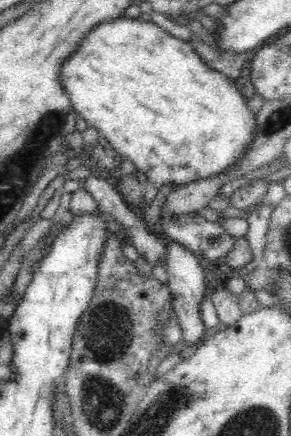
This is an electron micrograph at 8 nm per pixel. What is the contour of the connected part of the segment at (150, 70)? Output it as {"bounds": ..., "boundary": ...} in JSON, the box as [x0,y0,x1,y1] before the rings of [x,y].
{"bounds":[61,18,256,208],"boundary":[[[118,18],[98,24],[86,39],[81,42],[81,47],[62,64],[61,85],[69,96],[73,109],[84,119],[86,126],[95,128],[101,137],[104,137],[123,159],[128,159],[135,164],[139,172],[147,176],[147,184],[143,193],[143,208],[149,206],[154,200],[161,186],[176,184],[176,187],[194,182],[200,179],[223,173],[231,169],[245,155],[247,148],[254,138],[256,128],[256,115],[248,109],[248,101],[244,99],[240,89],[236,86],[236,80],[230,80],[222,73],[218,73],[208,67],[200,56],[192,49],[188,42],[175,38],[166,30],[153,22],[145,22],[143,18]]]}

